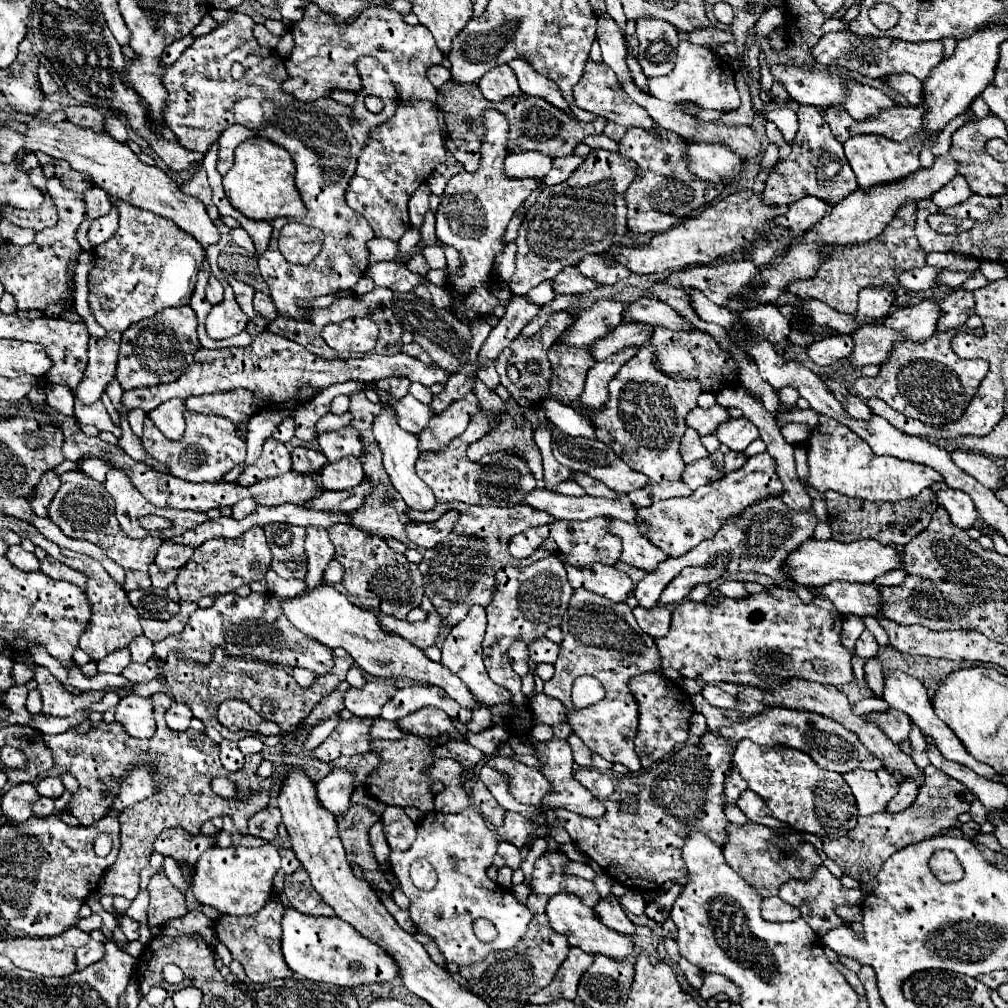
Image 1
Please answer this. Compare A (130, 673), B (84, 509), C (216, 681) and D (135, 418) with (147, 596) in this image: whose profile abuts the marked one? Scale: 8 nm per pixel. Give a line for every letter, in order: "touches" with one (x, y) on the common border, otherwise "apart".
A: apart
B: touches (139, 588)
C: apart
D: apart

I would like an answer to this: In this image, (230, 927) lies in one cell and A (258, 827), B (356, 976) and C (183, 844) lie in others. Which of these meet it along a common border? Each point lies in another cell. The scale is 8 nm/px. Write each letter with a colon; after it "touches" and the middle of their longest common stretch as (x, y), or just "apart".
A: apart
B: touches (280, 944)
C: apart

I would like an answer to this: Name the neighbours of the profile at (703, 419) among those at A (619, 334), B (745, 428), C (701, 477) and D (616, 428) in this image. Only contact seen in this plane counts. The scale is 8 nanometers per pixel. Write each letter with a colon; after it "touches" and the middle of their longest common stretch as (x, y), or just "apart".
A: apart
B: touches (721, 423)
C: apart
D: touches (686, 416)

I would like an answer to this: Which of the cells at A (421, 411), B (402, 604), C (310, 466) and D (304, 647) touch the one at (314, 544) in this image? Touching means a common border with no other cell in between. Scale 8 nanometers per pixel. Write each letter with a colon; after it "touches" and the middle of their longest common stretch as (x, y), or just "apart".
A: apart
B: touches (332, 542)
C: apart
D: apart

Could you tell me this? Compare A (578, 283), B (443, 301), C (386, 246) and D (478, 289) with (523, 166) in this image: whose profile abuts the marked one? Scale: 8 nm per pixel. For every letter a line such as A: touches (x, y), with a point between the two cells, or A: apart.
A: apart
B: apart
C: apart
D: touches (516, 176)

